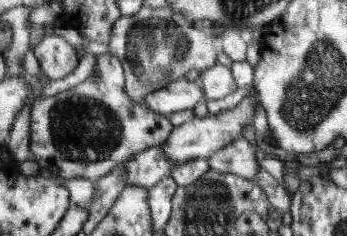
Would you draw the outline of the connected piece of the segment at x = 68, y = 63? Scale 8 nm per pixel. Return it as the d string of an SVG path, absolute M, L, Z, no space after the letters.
M54 32L45 34L33 53L47 79L63 79L79 65L77 51Z

